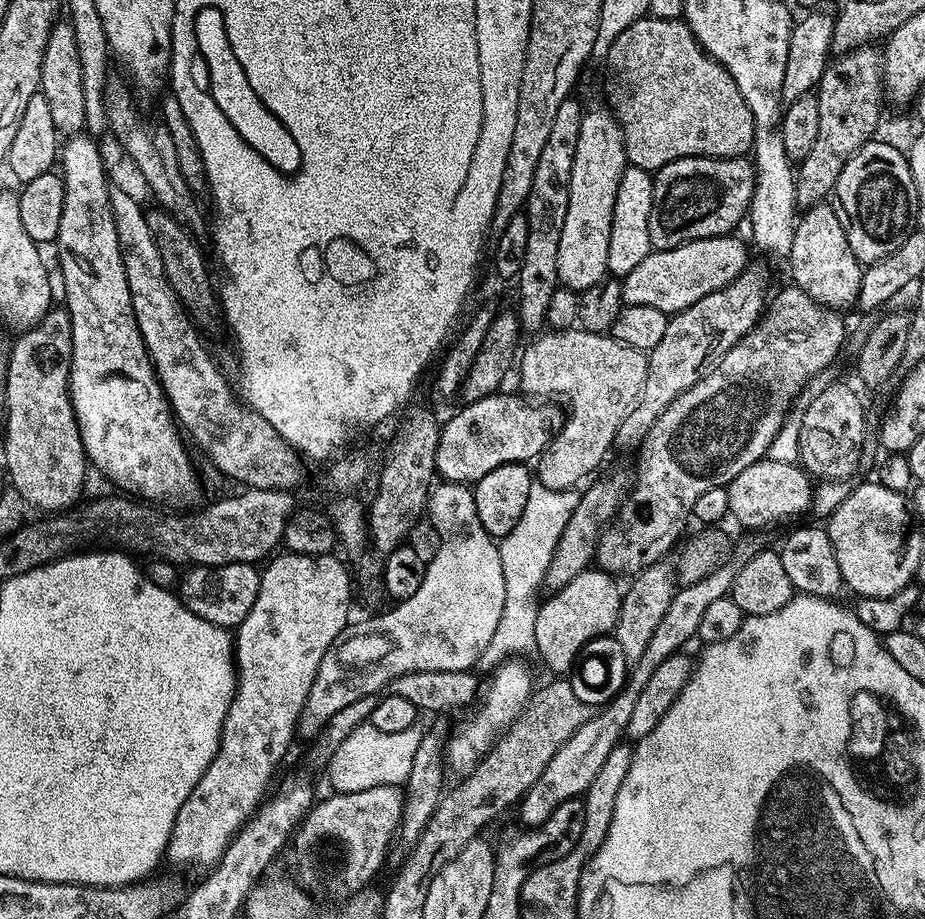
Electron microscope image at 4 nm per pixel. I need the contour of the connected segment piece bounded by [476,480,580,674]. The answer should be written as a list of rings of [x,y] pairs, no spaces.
[[[534,480],[530,486],[529,501],[510,534],[501,537],[498,544],[499,558],[502,560],[502,574],[505,579],[506,595],[502,615],[498,618],[497,629],[487,643],[486,650],[479,656],[476,668],[479,673],[489,673],[511,656],[523,656],[536,649],[537,610],[540,605],[538,590],[545,581],[546,567],[553,558],[554,548],[566,523],[580,501],[577,489],[554,491]]]

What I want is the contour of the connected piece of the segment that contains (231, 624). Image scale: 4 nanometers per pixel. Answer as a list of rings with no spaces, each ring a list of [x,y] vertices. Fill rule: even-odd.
[[[223,564],[221,568],[196,566],[188,577],[181,579],[178,592],[187,611],[215,624],[221,630],[235,629],[250,614],[254,598],[258,598],[260,572],[251,564]]]

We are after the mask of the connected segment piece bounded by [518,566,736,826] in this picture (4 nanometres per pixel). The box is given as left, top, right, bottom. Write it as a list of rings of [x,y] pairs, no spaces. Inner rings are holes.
[[[725,566],[698,582],[684,584],[677,589],[674,602],[670,602],[670,607],[662,617],[662,622],[658,622],[642,658],[638,658],[638,662],[627,669],[627,680],[621,686],[620,692],[604,704],[596,715],[590,718],[590,722],[578,726],[578,730],[574,730],[574,734],[570,734],[570,738],[562,742],[554,758],[550,758],[550,764],[546,766],[546,770],[542,770],[542,778],[534,782],[534,786],[520,801],[518,811],[520,811],[520,820],[524,826],[544,824],[550,818],[550,814],[554,814],[554,810],[562,806],[562,802],[583,797],[590,782],[594,782],[594,777],[598,775],[598,770],[602,770],[606,757],[610,755],[610,750],[614,750],[614,746],[621,743],[622,737],[627,733],[630,714],[634,711],[634,701],[638,699],[638,694],[642,694],[646,681],[654,675],[654,670],[658,670],[658,666],[662,666],[662,662],[666,662],[666,658],[670,658],[688,646],[684,644],[697,639],[697,632],[706,606],[710,602],[727,597],[731,593],[735,577],[736,568]]]

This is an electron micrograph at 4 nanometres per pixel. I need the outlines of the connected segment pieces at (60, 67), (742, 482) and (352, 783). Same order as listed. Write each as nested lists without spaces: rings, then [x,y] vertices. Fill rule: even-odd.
[[[68,18],[63,19],[57,19],[48,31],[46,50],[42,54],[39,95],[44,96],[46,106],[50,106],[50,118],[54,118],[57,133],[69,137],[85,131],[86,94],[82,62],[78,58],[78,42],[72,29],[72,21]]]
[[[765,458],[746,466],[742,474],[726,485],[731,515],[736,515],[748,528],[760,528],[775,520],[784,520],[787,516],[800,516],[804,511],[808,512],[812,507],[814,484],[807,472],[793,464],[779,464],[776,460]]]
[[[371,722],[358,725],[339,748],[340,769],[336,772],[335,791],[359,794],[371,787],[403,785],[414,766],[414,754],[418,754],[418,746],[425,735],[425,729],[420,729],[420,726],[407,728],[398,734],[382,734]]]

